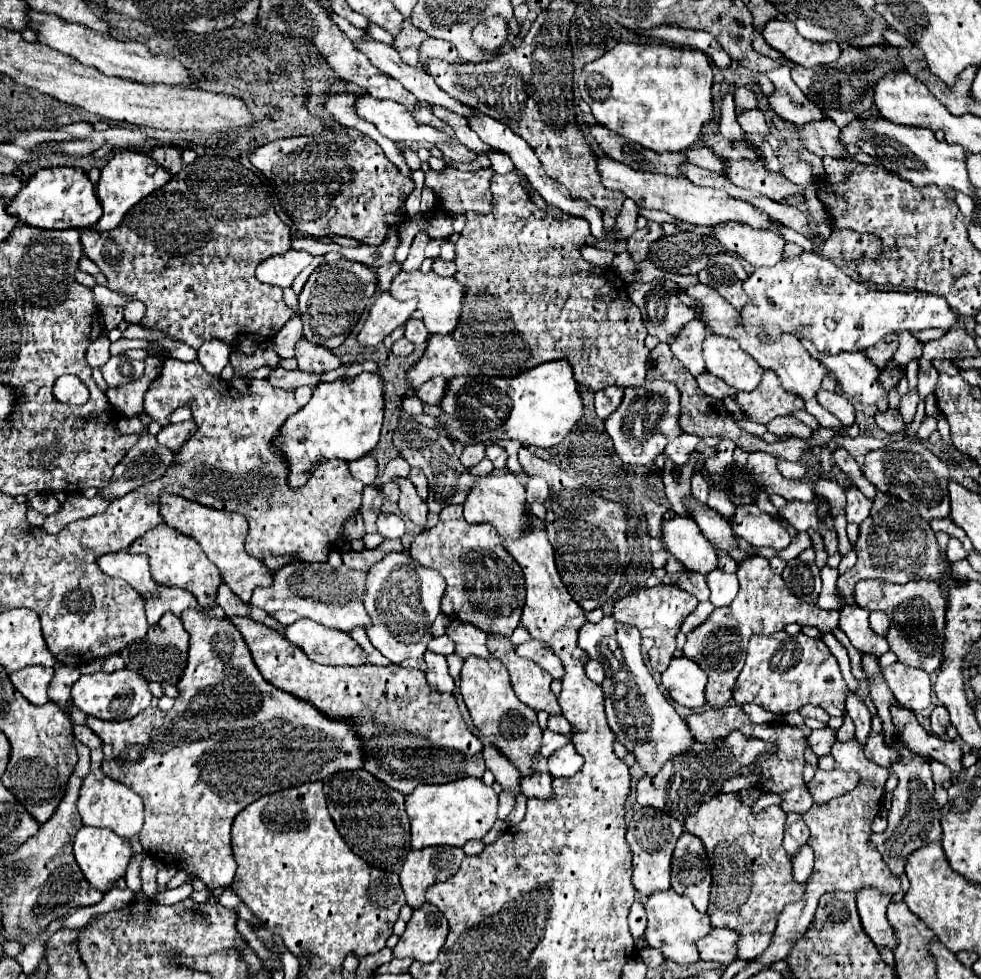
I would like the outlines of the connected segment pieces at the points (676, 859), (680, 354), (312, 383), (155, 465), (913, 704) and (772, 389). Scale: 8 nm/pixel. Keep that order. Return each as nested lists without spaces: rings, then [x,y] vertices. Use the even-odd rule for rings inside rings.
[[[682,833],[672,857],[672,889],[690,897],[700,913],[706,913],[710,893],[710,871],[704,843],[692,835]]]
[[[690,321],[686,329],[680,331],[680,337],[670,343],[672,353],[680,359],[680,363],[694,375],[702,375],[706,371],[704,357],[702,357],[702,341],[706,339],[706,327],[700,321]]]
[[[274,369],[268,377],[268,383],[274,385],[274,387],[280,387],[280,389],[298,389],[302,385],[308,385],[308,387],[316,387],[318,385],[318,379],[320,375],[310,375],[310,373],[304,373],[304,371],[288,371],[288,369]]]
[[[122,417],[117,423],[117,429],[120,433],[140,435],[140,439],[138,439],[138,443],[124,455],[124,459],[116,465],[114,475],[112,475],[114,481],[100,491],[102,497],[114,497],[114,499],[116,499],[116,497],[122,497],[124,493],[130,493],[132,489],[138,489],[138,487],[144,485],[144,483],[150,483],[150,481],[154,481],[154,479],[160,479],[160,477],[168,471],[168,467],[174,463],[174,457],[176,457],[176,451],[160,445],[160,443],[156,441],[156,437],[148,433],[148,427],[146,427],[138,417],[132,417],[132,419]]]
[[[894,663],[886,669],[882,669],[884,679],[888,681],[892,693],[910,711],[922,711],[930,705],[932,695],[932,683],[924,669],[906,667],[902,663]]]
[[[772,371],[764,373],[758,389],[750,393],[738,393],[736,403],[756,423],[768,423],[778,415],[790,415],[804,409],[804,401],[798,395],[786,391],[780,385],[778,375]]]

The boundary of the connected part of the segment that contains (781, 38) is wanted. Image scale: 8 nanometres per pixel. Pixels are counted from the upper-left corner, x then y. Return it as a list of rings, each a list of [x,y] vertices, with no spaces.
[[[768,21],[762,29],[764,41],[780,51],[786,59],[790,59],[796,65],[804,67],[816,67],[832,63],[840,57],[840,47],[834,41],[828,43],[814,43],[804,39],[792,21]]]

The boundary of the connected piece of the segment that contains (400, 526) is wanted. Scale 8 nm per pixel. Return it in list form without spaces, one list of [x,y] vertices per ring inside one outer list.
[[[380,513],[376,525],[378,525],[378,533],[384,539],[400,539],[406,533],[404,519],[394,513]]]

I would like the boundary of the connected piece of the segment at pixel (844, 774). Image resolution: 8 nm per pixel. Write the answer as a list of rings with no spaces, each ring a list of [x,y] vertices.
[[[816,769],[816,775],[812,777],[810,783],[806,783],[806,789],[810,791],[814,803],[826,803],[834,797],[850,793],[852,789],[856,789],[858,783],[860,783],[860,773],[856,771]]]

